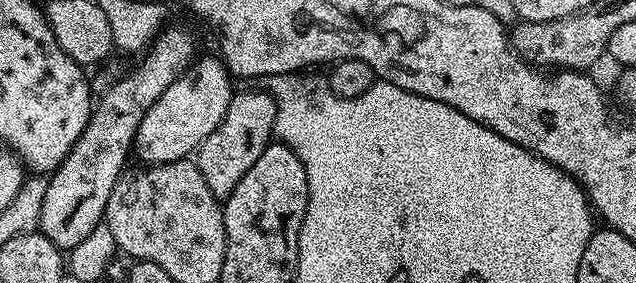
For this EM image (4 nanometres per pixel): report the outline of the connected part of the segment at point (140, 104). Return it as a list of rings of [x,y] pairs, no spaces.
[[[170,26],[156,34],[154,42],[138,59],[140,62],[120,82],[113,83],[100,98],[98,95],[85,132],[73,144],[67,159],[48,177],[38,229],[64,252],[74,249],[104,221],[109,192],[113,192],[113,184],[125,173],[127,153],[132,153],[135,133],[145,112],[153,108],[161,92],[196,57],[194,36],[179,26]]]

